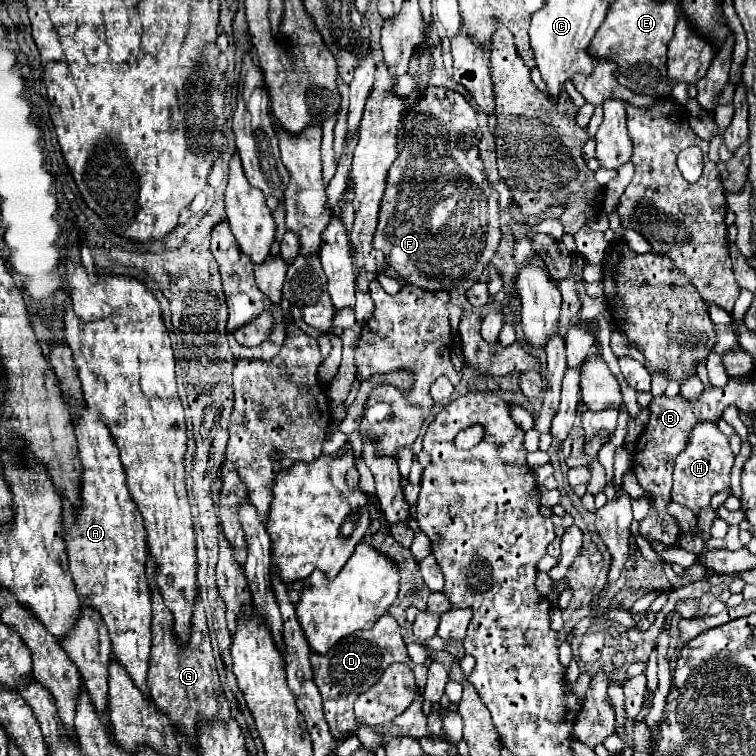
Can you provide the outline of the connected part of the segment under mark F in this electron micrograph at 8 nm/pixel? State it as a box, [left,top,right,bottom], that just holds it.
[374,86,500,294]

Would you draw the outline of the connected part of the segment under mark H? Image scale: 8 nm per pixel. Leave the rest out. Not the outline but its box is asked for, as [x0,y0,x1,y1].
[672,420,734,516]

